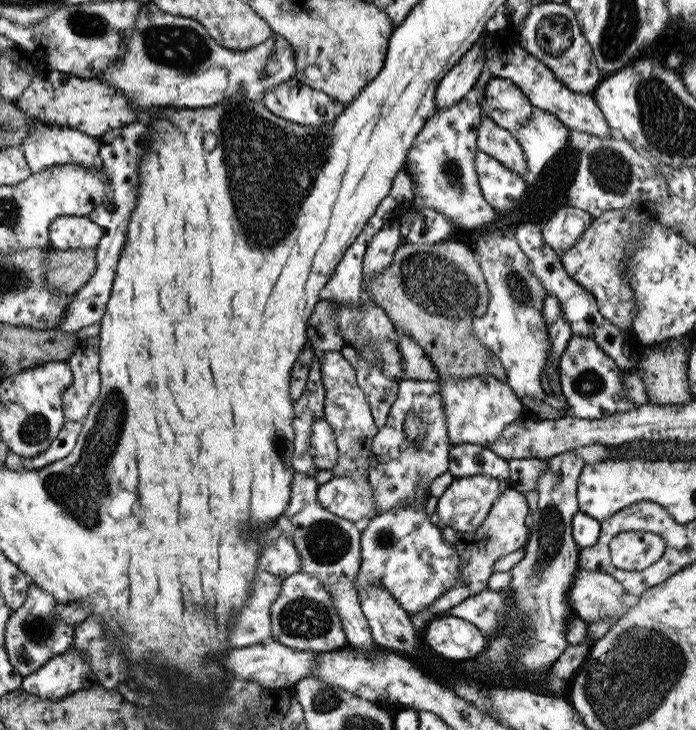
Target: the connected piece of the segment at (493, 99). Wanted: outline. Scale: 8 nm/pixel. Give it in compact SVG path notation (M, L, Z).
M492 77L485 86L483 101L478 102L481 112L489 116L498 126L515 132L522 128L530 119L533 111L533 104L529 98L514 84L513 80Z

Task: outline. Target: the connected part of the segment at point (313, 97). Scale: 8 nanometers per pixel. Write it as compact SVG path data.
M294 75L269 90L261 101L272 114L299 125L329 125L345 107L344 103L300 82Z

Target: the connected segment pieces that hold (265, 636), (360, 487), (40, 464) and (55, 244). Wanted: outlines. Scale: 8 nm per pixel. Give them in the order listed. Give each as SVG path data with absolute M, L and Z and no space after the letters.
M259 569L245 608L235 611L230 633L232 649L273 640L271 606L282 590L283 578Z
M360 473L332 477L317 490L318 502L332 514L362 525L375 515L371 482Z
M66 420L58 436L50 443L50 447L36 457L18 457L9 452L5 458L5 467L10 470L36 470L47 467L57 460L68 457L78 440L82 428L82 421Z
M58 216L49 224L51 250L97 250L102 230L87 216Z

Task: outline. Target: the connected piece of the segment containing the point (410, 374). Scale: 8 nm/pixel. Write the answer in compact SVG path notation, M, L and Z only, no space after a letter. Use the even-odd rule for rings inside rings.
M397 330L399 334L399 351L403 360L402 379L415 381L439 380L437 368L427 352L415 343L403 330Z

